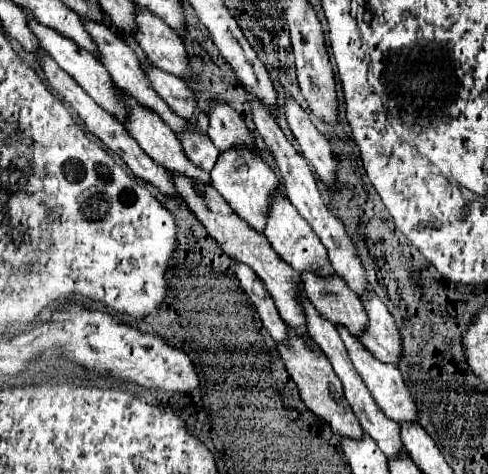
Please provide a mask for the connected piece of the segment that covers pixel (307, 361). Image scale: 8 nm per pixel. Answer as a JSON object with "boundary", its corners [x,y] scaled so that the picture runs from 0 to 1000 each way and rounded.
{"boundary":[[[590,696],[590,709],[594,709],[594,717],[590,717],[594,730],[578,726],[578,730],[570,730],[570,738],[578,747],[578,759],[586,768],[590,789],[598,793],[598,802],[611,814],[615,840],[627,852],[627,861],[639,865],[652,882],[668,886],[680,899],[680,911],[689,920],[701,920],[701,924],[742,924],[746,920],[742,899],[734,895],[721,861],[709,852],[709,840],[701,835],[701,806],[684,789],[684,781],[680,781],[676,764],[668,759],[668,751],[660,743],[648,743],[648,734],[635,734],[627,726],[627,717],[619,717],[607,700]]]}

